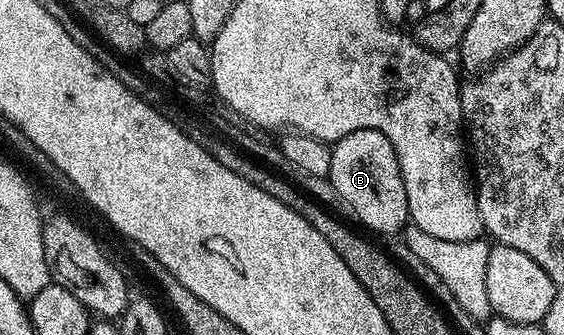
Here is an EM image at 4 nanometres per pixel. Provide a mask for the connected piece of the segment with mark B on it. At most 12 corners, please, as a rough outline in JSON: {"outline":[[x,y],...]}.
{"outline":[[377,130],[332,146],[336,198],[376,234],[409,225],[394,144]]}

